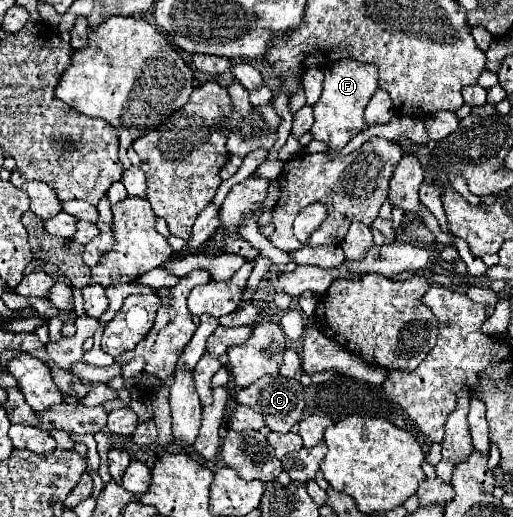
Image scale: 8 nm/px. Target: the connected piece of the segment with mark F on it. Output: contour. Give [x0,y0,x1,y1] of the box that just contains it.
[310,59,378,151]

